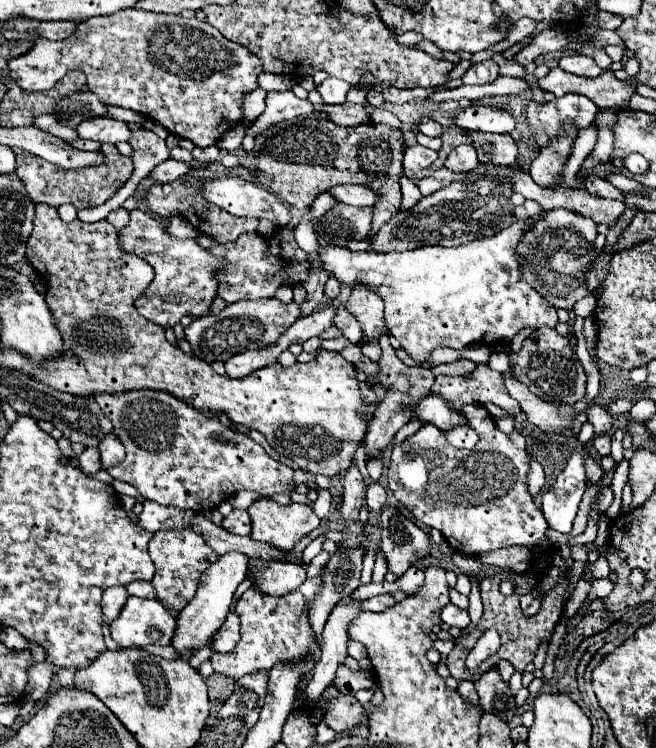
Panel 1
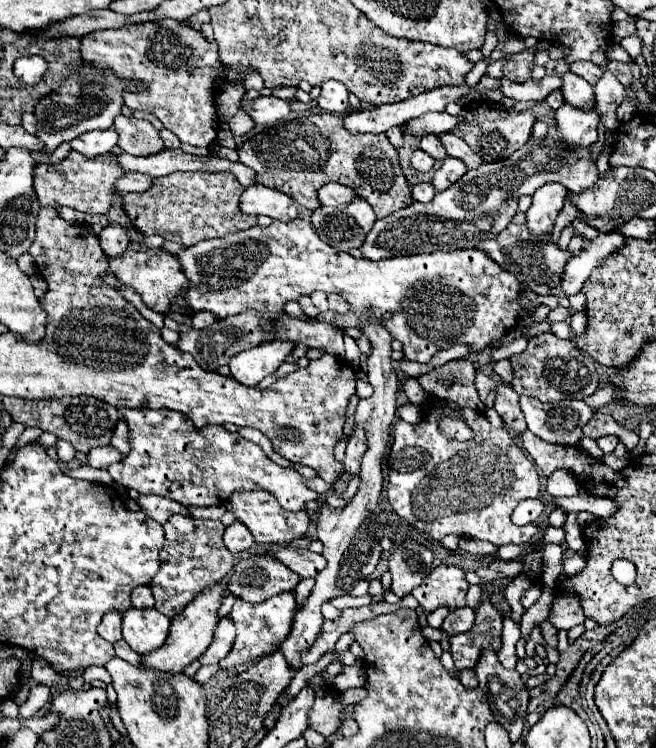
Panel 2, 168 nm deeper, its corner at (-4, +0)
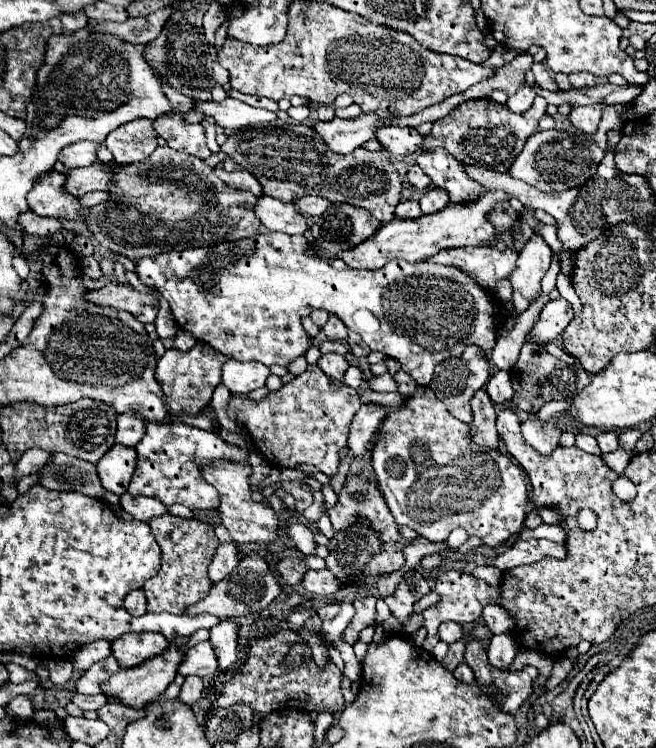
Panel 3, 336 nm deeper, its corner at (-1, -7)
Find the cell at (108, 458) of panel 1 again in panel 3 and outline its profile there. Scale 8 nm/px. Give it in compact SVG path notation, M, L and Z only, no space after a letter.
M120 414L118 416L118 432L116 442L124 446L136 446L146 434L146 422L138 414Z

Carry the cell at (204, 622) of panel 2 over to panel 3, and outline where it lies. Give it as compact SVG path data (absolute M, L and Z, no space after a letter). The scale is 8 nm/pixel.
M170 646L164 654L160 654L158 658L146 660L142 666L136 666L130 670L118 670L106 682L100 684L100 690L106 698L118 698L118 702L124 706L142 708L146 702L154 702L168 688L168 684L176 678L176 670L180 662L182 662L182 652L176 646Z

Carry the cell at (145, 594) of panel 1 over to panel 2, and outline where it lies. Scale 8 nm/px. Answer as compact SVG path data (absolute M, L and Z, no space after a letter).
M141 585L141 587L135 587L133 591L131 591L131 603L133 603L133 607L153 607L153 595L151 595L151 589L149 589L149 585Z

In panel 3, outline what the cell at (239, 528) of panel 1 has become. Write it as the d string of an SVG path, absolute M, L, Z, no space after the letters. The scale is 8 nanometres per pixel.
M232 542L220 544L216 550L216 556L212 558L212 562L208 566L208 578L210 578L212 586L218 584L220 580L224 580L234 570L236 564L238 564L236 544L232 544Z

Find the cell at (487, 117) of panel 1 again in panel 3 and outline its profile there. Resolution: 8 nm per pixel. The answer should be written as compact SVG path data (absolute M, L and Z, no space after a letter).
M386 126L376 132L376 140L380 142L382 150L394 154L394 156L406 156L422 146L422 136L414 128L398 128L398 126Z

